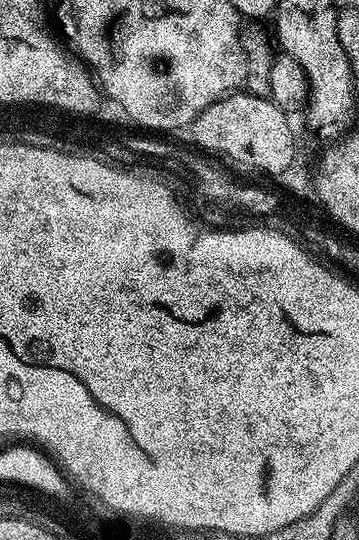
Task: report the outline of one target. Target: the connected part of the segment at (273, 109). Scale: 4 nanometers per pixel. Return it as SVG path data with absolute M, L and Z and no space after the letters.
M232 93L225 96L224 99L218 99L213 105L206 107L206 109L204 109L200 115L195 118L195 122L193 124L193 130L195 130L195 143L199 147L204 147L203 151L207 153L210 153L213 149L226 150L226 156L242 159L242 161L247 163L259 164L261 167L270 168L271 171L279 171L279 168L287 166L287 163L294 167L295 160L297 158L297 152L295 152L295 135L291 132L291 123L287 119L290 119L288 112L282 111L271 98L262 99L261 97L257 97L250 93Z

